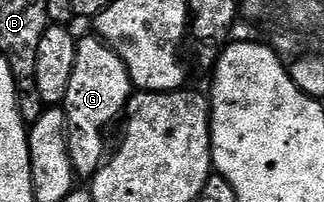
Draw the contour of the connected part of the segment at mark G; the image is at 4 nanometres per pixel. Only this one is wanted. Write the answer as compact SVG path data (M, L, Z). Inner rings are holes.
M84 36L78 38L76 48L76 64L72 64L72 80L68 80L68 92L64 109L66 111L66 143L68 156L72 160L72 168L79 179L93 179L94 173L99 170L108 157L106 150L106 125L123 117L124 111L132 97L132 87L128 68L124 68L124 60L112 52L112 48L97 36Z

